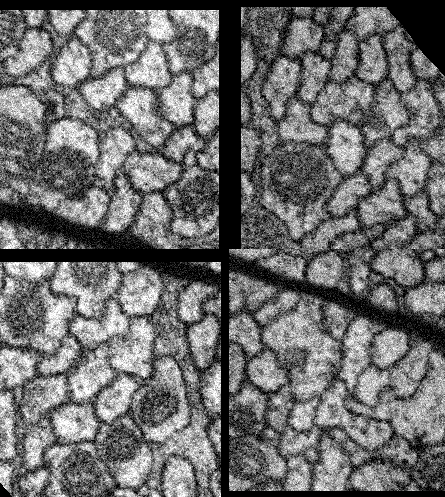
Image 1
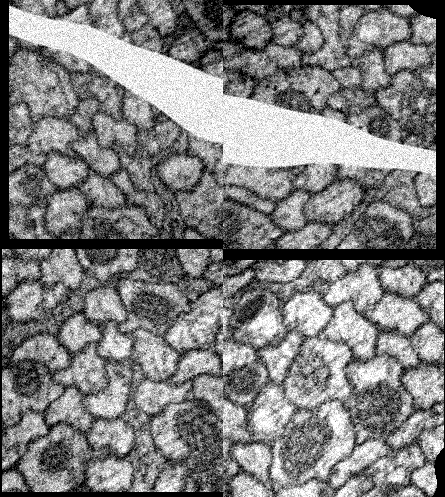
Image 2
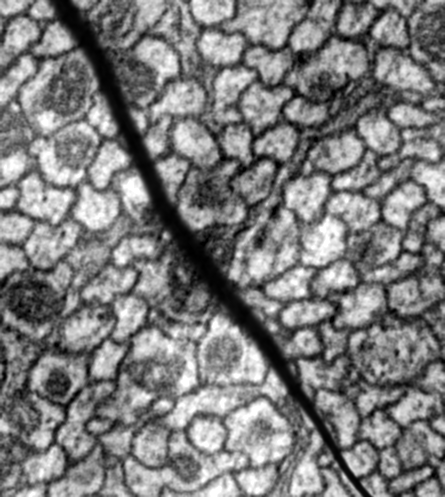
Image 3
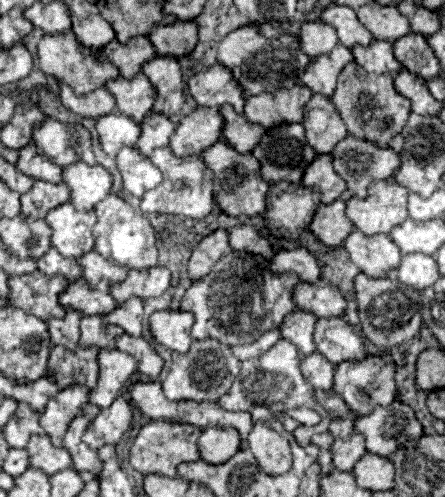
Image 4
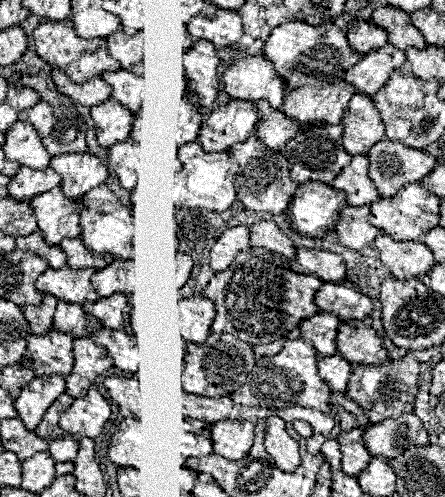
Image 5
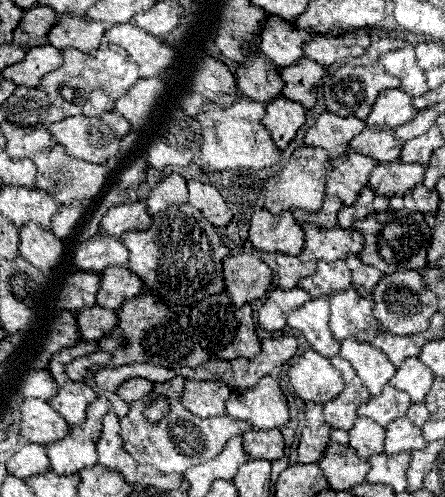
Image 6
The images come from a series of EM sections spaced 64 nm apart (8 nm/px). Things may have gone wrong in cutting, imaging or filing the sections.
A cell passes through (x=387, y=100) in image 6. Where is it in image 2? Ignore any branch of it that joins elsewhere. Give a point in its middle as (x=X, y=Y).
(x=9, y=271)

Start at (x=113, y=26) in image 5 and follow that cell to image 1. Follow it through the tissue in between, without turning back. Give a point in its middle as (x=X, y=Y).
(x=161, y=27)

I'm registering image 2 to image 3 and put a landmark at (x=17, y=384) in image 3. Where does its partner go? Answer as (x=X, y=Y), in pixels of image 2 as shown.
(x=415, y=140)

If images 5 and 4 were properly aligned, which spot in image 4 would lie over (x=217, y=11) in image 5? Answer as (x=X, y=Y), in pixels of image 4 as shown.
(x=176, y=18)

